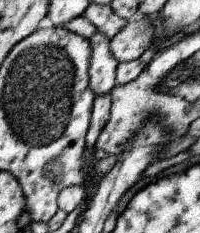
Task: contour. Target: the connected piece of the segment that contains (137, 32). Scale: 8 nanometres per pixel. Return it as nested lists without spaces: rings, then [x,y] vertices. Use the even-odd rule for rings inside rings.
[[[135,17],[109,42],[110,50],[118,63],[139,60],[145,50],[151,47],[154,29],[151,17]]]

